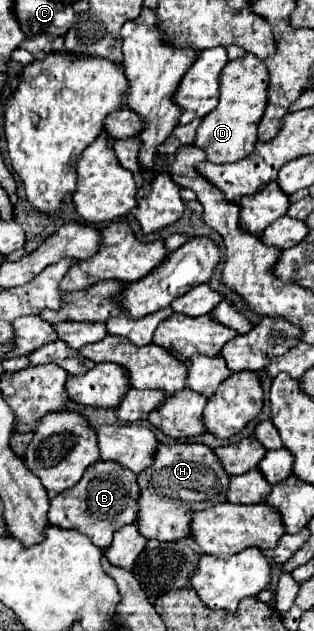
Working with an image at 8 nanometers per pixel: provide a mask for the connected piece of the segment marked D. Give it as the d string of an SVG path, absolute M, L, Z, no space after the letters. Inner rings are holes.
M242 55L230 61L220 75L220 103L208 113L198 131L194 145L208 153L208 161L212 163L234 163L250 155L258 141L258 125L264 117L264 107L268 105L268 67L264 67L264 59L256 59L256 55Z

